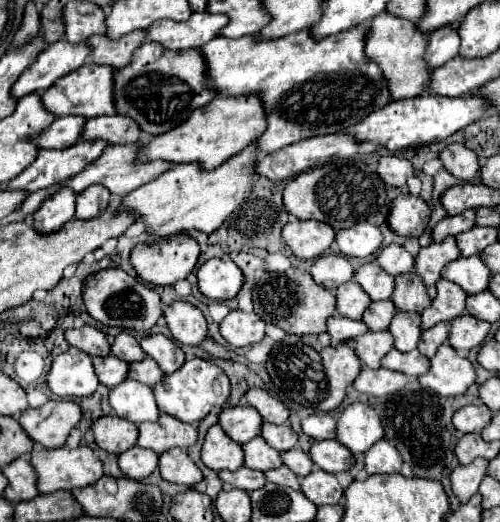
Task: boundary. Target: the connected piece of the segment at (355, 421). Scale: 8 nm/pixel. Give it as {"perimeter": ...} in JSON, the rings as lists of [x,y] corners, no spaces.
{"perimeter":[[[351,403],[339,413],[335,439],[347,449],[351,449],[351,453],[367,451],[381,437],[383,437],[381,421],[369,405]]]}

